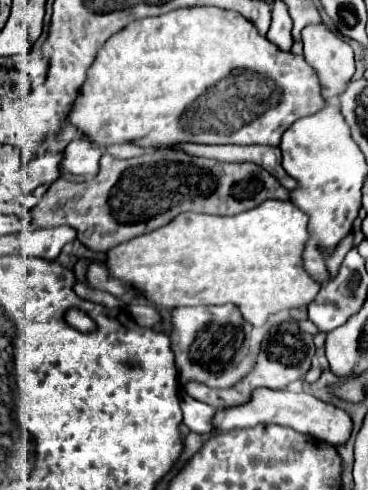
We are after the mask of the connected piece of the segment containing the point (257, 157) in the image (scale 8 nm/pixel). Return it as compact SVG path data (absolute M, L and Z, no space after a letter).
M178 145L186 153L198 155L198 157L212 157L218 161L250 161L260 167L264 167L270 175L274 175L282 187L294 189L296 181L286 175L286 171L280 165L280 149L262 145Z

